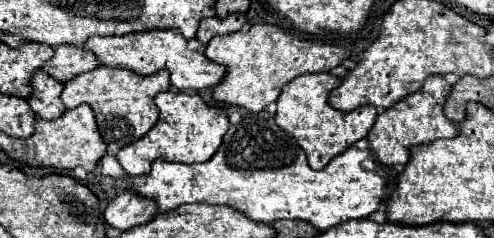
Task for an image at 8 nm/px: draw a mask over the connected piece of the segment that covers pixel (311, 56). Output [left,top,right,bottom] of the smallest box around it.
[206,24,350,112]

